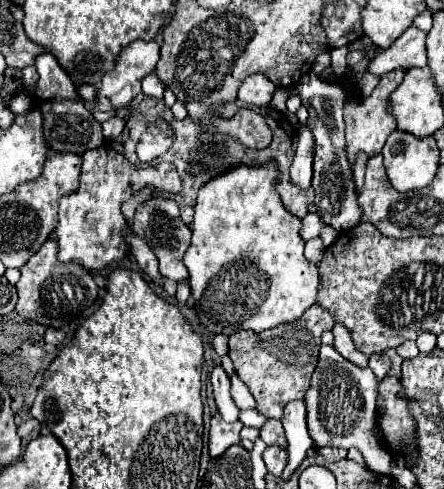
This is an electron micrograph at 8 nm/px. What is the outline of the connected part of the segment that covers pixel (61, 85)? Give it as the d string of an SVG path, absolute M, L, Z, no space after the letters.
M42 53L36 59L36 69L40 73L38 83L34 85L34 95L42 99L80 99L76 95L76 85L68 77L68 73L60 67L52 53Z

